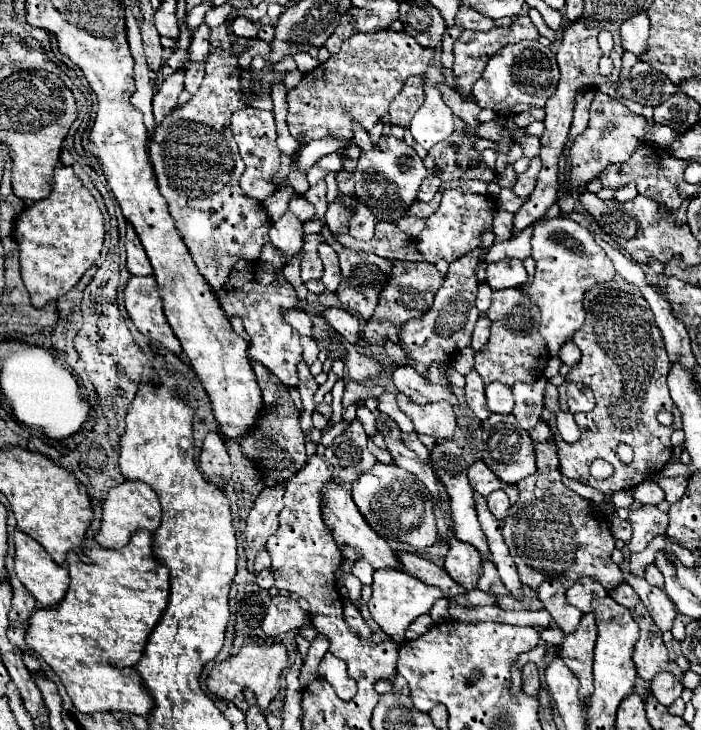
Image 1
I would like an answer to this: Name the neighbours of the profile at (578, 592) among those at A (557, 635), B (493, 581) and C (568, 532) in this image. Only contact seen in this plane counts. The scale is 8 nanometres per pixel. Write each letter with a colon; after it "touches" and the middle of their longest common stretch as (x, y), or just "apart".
A: apart
B: apart
C: touches (590, 577)

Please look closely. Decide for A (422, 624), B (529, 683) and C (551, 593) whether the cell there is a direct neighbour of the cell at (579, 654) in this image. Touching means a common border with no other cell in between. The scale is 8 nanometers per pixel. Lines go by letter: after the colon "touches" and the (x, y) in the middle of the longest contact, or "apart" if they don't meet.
A: apart
B: apart
C: touches (577, 627)

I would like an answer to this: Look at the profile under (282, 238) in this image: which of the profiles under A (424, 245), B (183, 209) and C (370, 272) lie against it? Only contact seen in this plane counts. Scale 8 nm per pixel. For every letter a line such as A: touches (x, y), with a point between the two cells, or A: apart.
A: apart
B: touches (269, 231)
C: apart

